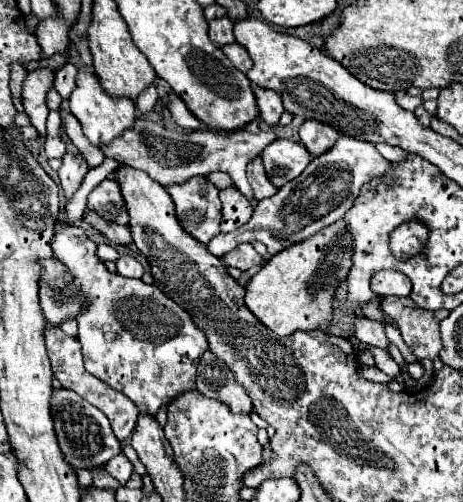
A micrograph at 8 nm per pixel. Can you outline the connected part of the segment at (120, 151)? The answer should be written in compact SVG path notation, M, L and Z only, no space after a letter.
M137 117L137 125L133 127L133 131L123 133L111 145L105 145L103 153L125 163L125 165L145 171L151 179L155 179L163 187L181 185L195 175L207 175L213 171L227 171L231 175L235 187L253 203L255 199L251 195L251 187L245 177L245 165L253 157L261 155L261 151L269 143L273 143L275 139L277 137L271 129L263 129L259 133L251 133L251 131L243 131L243 129L233 131L233 133L225 133L225 131L177 133L177 131L165 129L163 125L159 125L147 117Z

